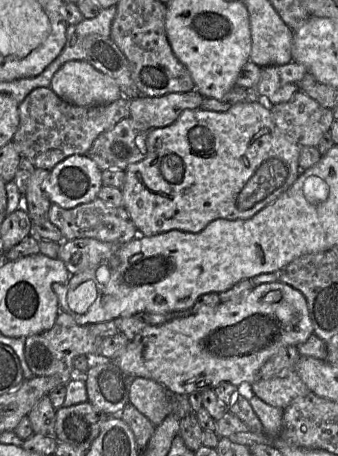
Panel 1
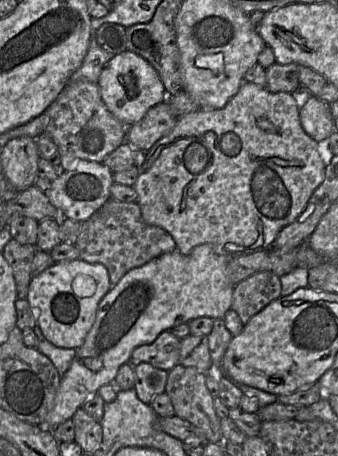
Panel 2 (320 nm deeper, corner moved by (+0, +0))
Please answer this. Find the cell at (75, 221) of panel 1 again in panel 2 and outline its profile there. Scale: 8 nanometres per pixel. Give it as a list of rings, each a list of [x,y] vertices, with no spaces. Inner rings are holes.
[[[110,197],[87,220],[79,223],[79,234],[75,242],[79,259],[104,265],[112,286],[129,270],[176,250],[176,243],[166,230],[143,220],[137,202],[121,202]]]

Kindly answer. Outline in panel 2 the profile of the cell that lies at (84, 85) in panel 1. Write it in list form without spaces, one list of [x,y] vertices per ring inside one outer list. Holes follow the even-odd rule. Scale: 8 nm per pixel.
[[[129,50],[116,54],[107,63],[101,71],[97,85],[107,109],[126,127],[139,122],[152,107],[168,99],[163,82],[155,68],[144,58]]]

